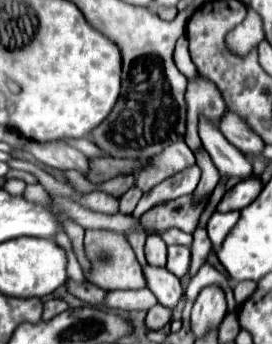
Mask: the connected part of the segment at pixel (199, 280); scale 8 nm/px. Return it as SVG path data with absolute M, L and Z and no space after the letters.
M209 262L207 264L203 264L201 268L199 268L199 272L191 278L191 282L189 282L189 286L187 286L187 290L185 290L185 300L189 300L189 302L195 302L195 298L197 298L197 294L205 288L205 286L219 286L219 288L223 288L223 292L225 292L225 298L227 298L227 306L229 306L229 312L235 312L237 308L235 308L235 300L233 300L233 290L231 290L231 284L229 284L229 280L221 274L221 272L217 272Z

